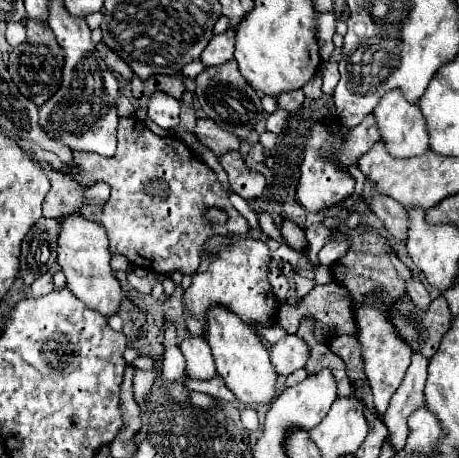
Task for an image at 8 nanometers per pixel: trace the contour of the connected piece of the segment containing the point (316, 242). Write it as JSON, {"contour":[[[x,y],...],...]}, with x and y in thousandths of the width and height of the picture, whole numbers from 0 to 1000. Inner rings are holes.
{"contour":[[[680,489],[667,498],[667,524],[671,524],[671,546],[662,550],[662,559],[680,572],[680,576],[693,576],[693,546],[715,528],[715,515],[719,515],[719,502],[706,493],[706,489]]]}

